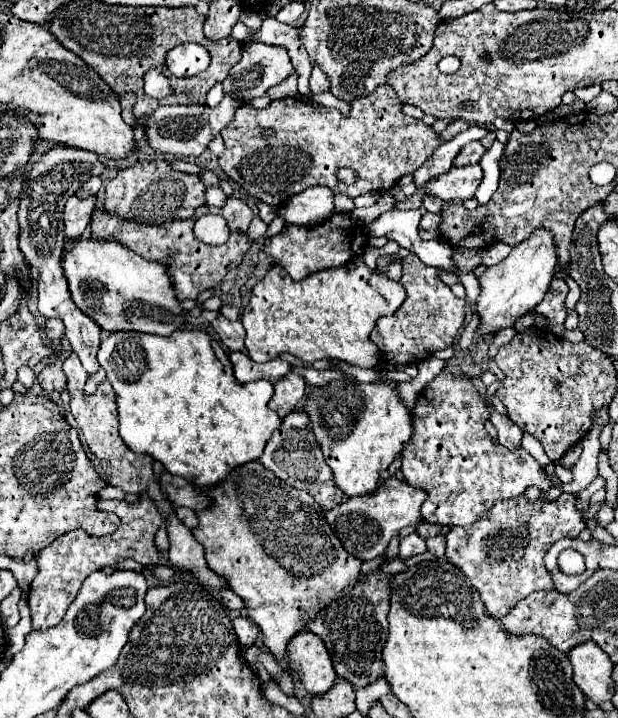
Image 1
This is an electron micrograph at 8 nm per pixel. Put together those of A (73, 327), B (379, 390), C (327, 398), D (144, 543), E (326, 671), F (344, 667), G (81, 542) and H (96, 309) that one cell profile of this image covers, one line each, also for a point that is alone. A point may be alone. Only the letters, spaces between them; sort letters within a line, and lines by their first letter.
A
B C
D G
E
F
H

